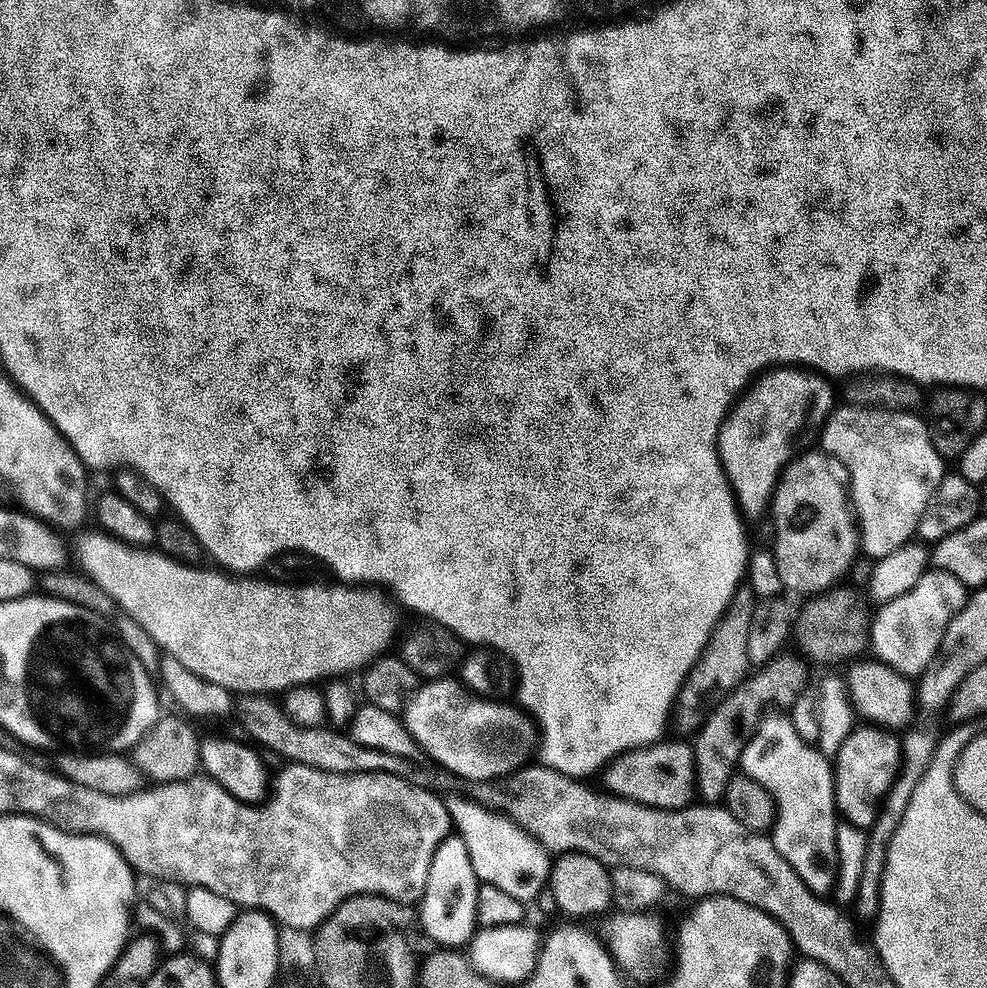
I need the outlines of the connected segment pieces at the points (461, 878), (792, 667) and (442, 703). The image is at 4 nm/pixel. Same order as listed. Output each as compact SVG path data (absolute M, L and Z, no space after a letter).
M458 834L445 836L430 862L424 897L418 901L419 927L420 924L424 927L424 932L433 940L433 945L459 949L471 941L478 928L476 911L480 885L470 862L466 842Z
M795 654L796 656L784 655L777 655L775 660L770 660L759 670L753 671L747 680L743 680L737 688L731 689L725 695L728 697L720 705L717 703L703 717L702 723L695 733L695 735L697 734L696 740L694 739L696 788L701 801L716 806L727 797L728 783L731 782L737 771L744 745L760 727L766 710L775 709L772 708L775 704L790 706L799 696L805 695L807 688L804 687L808 684L809 668L805 657L800 654Z
M456 678L429 680L421 683L420 689L408 701L402 713L404 725L416 740L416 747L425 752L436 764L441 764L448 772L461 776L467 782L483 782L511 776L529 763L528 755L533 755L538 744L538 728L531 716L519 707L511 708L508 702L486 700L473 696Z

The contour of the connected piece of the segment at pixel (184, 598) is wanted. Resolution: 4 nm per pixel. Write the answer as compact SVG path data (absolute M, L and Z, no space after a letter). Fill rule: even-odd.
M95 530L96 532L84 532L81 531L80 537L76 540L76 556L74 552L74 560L76 558L77 562L80 563L78 566L79 571L86 575L94 581L95 584L100 586L102 590L106 590L106 594L110 594L110 598L116 604L117 609L123 615L129 616L134 622L138 622L138 626L142 626L142 630L146 630L146 634L150 634L150 638L154 638L154 642L159 646L161 653L170 658L176 658L178 662L182 662L182 665L186 666L187 670L192 671L198 676L198 678L205 679L206 682L216 683L218 686L222 686L231 694L283 694L288 691L290 688L296 688L299 684L310 684L315 685L317 682L327 681L329 678L344 678L349 674L347 672L356 672L359 673L361 670L368 667L368 665L373 664L376 660L380 659L381 656L385 655L389 651L388 648L392 643L395 645L398 640L398 635L396 636L396 631L400 628L400 612L401 609L398 607L395 599L387 591L381 590L376 586L349 586L343 582L331 582L332 584L312 584L313 582L305 582L299 586L293 586L283 582L273 582L271 579L263 578L264 580L252 580L251 575L248 574L229 574L224 570L215 570L216 572L207 572L204 569L204 566L193 566L190 564L179 564L177 560L172 560L170 557L165 556L163 552L159 550L153 550L151 547L146 548L134 548L130 544L124 544L120 540L116 540L113 536L108 535L107 532L103 530Z

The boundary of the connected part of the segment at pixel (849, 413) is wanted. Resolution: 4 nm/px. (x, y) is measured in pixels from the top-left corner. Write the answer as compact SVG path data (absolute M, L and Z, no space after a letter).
M837 407L828 417L818 440L821 445L824 443L823 451L846 476L848 471L850 503L860 533L860 552L879 558L898 550L917 535L923 512L945 478L946 460L934 446L929 425L925 421L923 424L919 415L843 407Z

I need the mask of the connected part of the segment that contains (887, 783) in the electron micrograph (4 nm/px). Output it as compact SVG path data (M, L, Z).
M871 722L861 723L842 742L834 755L836 777L836 810L856 828L871 828L880 813L884 795L892 788L902 763L902 740L895 731Z

